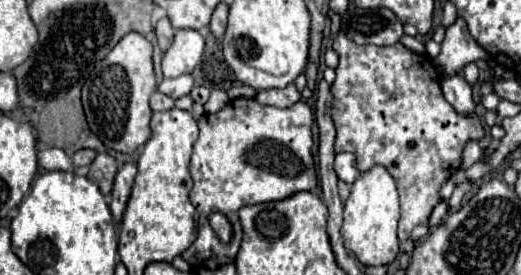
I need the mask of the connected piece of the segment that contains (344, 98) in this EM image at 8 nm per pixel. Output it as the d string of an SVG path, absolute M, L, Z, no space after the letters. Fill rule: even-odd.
M342 32L334 40L334 52L340 62L336 66L336 80L330 86L334 102L332 102L332 120L336 126L336 152L352 152L356 156L356 164L360 172L370 170L376 164L382 164L398 184L400 194L400 222L398 222L398 238L400 242L410 240L410 232L414 226L426 222L438 204L438 188L444 180L448 180L462 164L464 146L470 140L480 142L486 132L478 116L460 114L446 102L438 82L438 70L434 60L426 54L414 54L406 50L400 42L394 46L358 46L348 40Z

